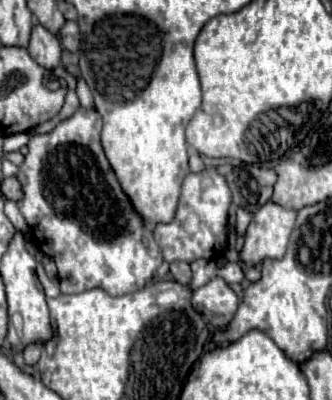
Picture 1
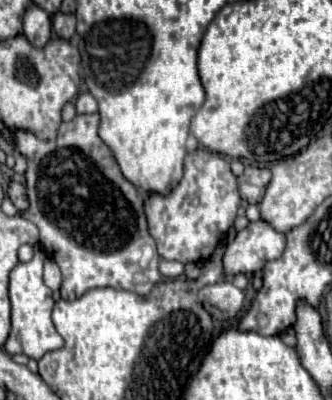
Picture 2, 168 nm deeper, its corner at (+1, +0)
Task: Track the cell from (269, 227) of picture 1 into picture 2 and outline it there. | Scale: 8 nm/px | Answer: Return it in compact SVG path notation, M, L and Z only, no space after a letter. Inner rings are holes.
M263 220L241 230L223 254L223 276L259 272L265 262L275 260L285 250L285 234L275 232Z

